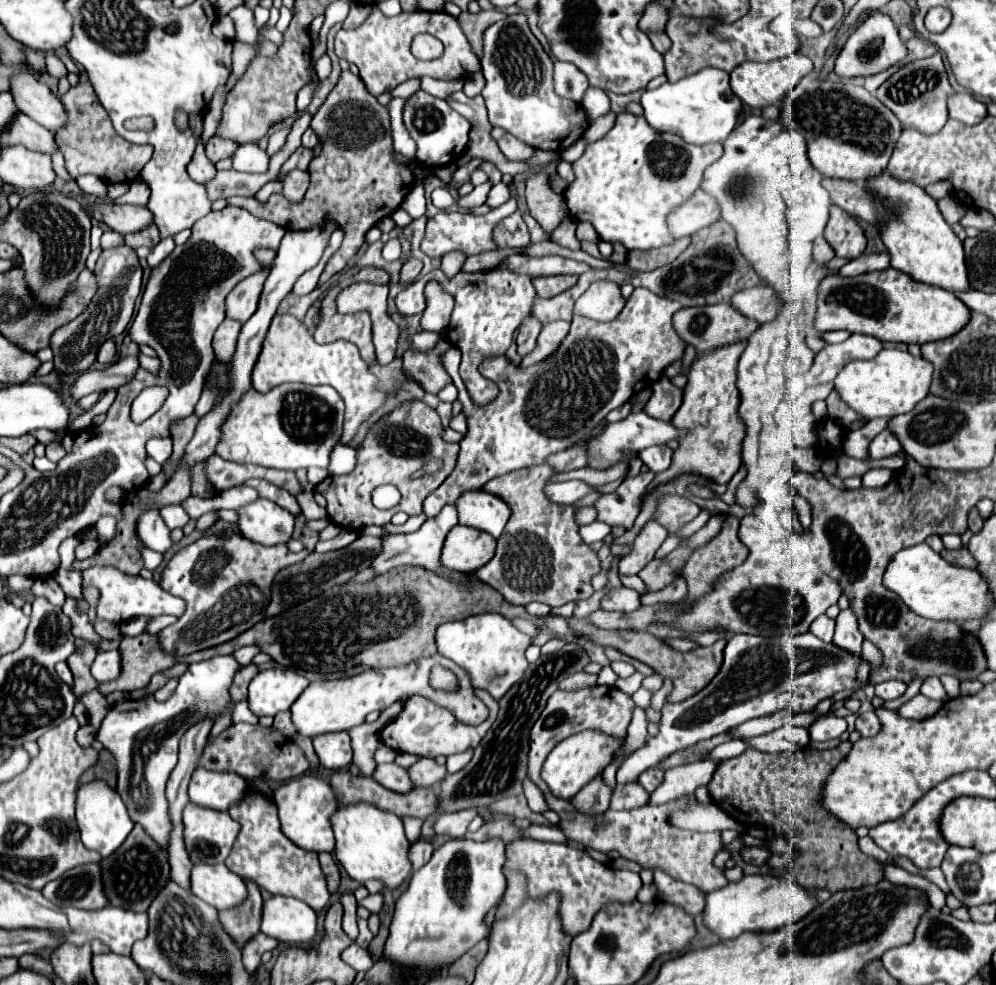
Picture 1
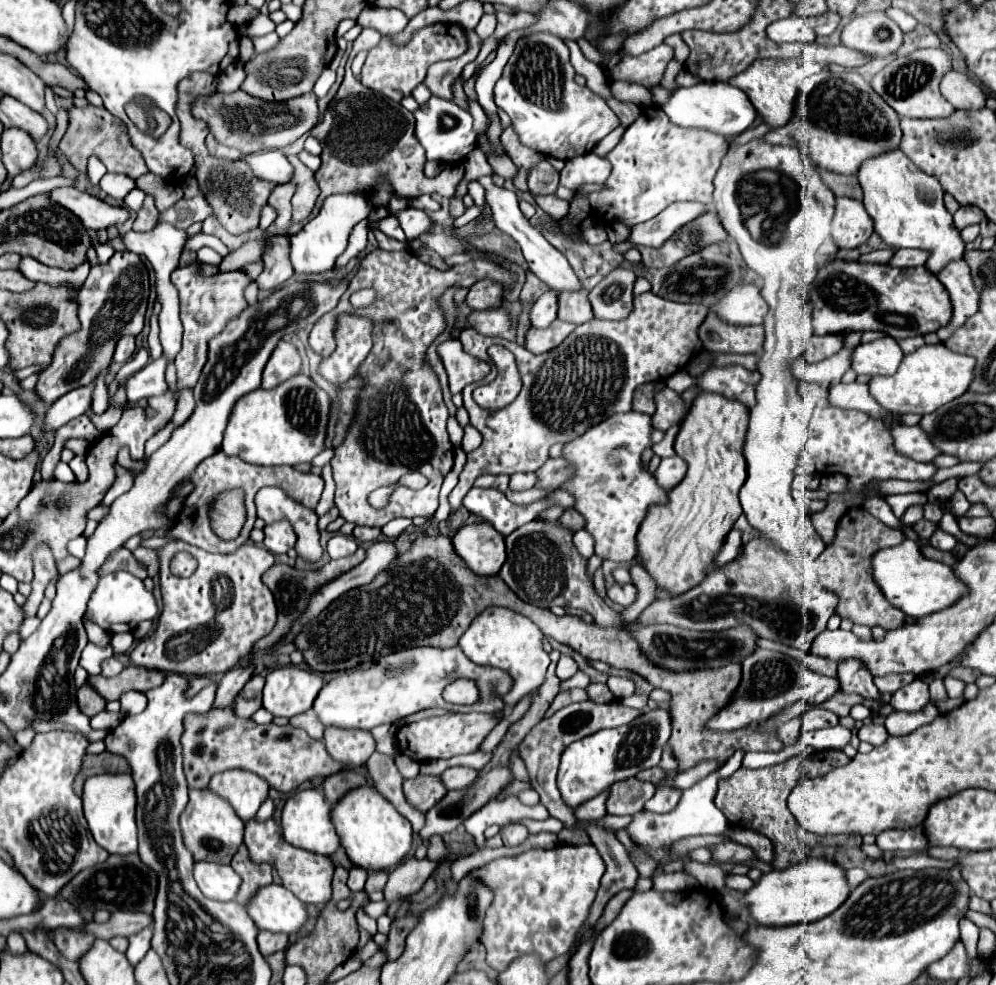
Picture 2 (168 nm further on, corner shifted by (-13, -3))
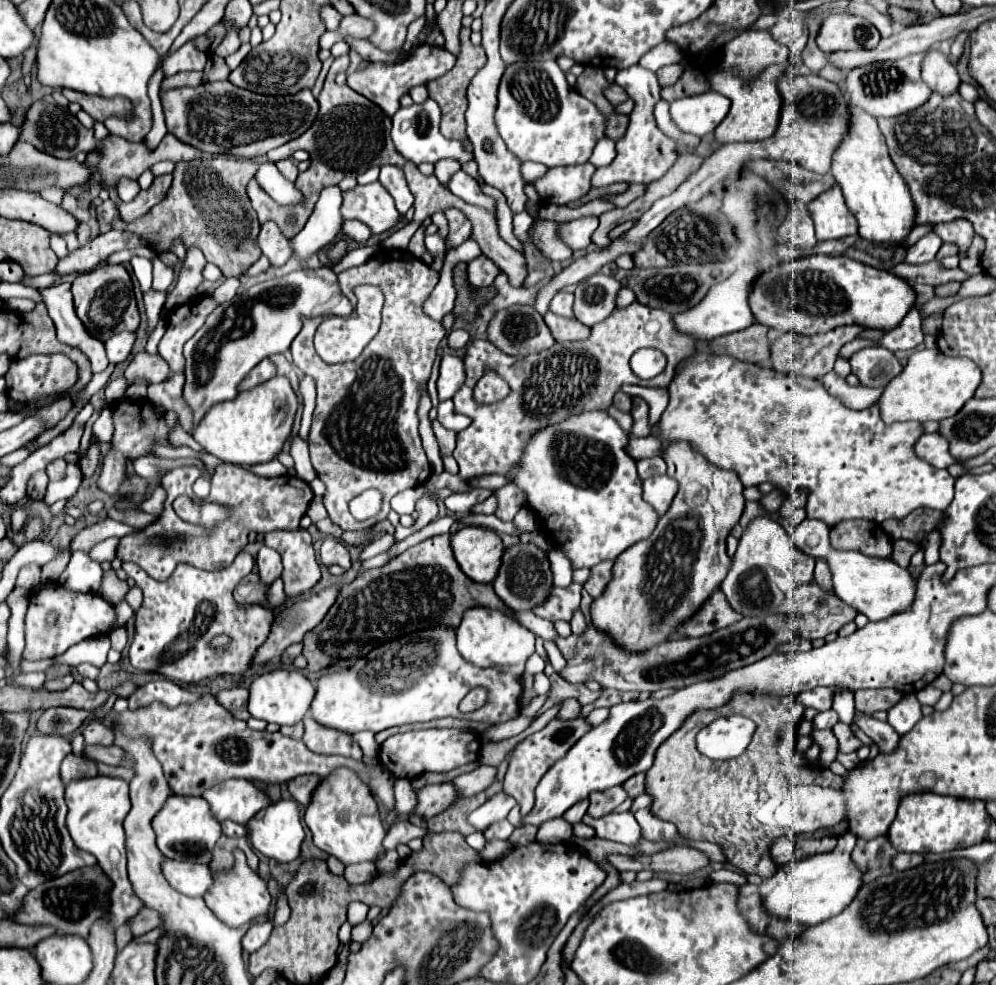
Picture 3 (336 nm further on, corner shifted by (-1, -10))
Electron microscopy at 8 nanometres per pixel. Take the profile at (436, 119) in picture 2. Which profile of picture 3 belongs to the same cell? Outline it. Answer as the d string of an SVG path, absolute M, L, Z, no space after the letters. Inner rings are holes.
M426 99L420 105L410 105L410 107L402 107L394 113L392 117L392 139L394 145L398 149L400 155L404 155L408 161L420 165L420 163L436 163L440 159L456 159L458 163L466 163L472 159L472 155L468 151L464 151L460 141L454 139L446 139L440 133L440 107L434 99Z

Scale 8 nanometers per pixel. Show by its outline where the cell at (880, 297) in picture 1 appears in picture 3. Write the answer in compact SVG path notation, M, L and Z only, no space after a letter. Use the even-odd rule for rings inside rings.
M810 255L790 263L776 265L754 281L754 289L750 293L750 307L758 323L766 327L774 327L780 333L792 331L798 335L818 335L842 325L860 325L866 329L892 331L902 323L902 319L908 315L908 311L914 305L916 305L916 291L906 279L894 273L888 273L884 269L864 265L846 255L840 255L840 257Z

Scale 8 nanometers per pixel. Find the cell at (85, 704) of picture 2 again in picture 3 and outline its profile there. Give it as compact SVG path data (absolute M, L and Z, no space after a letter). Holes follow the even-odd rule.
M50 707L38 719L38 731L44 735L72 735L90 717L84 709Z

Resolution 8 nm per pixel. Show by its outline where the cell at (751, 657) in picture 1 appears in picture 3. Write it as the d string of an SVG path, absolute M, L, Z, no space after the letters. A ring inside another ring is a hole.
M816 687L812 691L802 691L798 695L798 701L804 705L804 707L812 707L816 711L828 711L832 707L832 700L834 692L842 691L842 687Z

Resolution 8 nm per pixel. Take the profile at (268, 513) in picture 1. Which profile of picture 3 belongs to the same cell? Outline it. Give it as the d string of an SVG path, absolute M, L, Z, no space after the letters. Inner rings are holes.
M262 547L258 557L256 557L256 563L260 567L260 579L264 583L272 583L280 573L282 573L282 561L280 561L280 553L270 549L270 547Z

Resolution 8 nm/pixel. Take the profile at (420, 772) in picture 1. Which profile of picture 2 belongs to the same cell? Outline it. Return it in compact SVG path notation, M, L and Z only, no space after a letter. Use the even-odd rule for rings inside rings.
M466 766L448 768L448 770L442 774L444 786L446 786L448 790L466 788L466 786L470 786L476 778L478 778L478 770L474 770L474 768L466 768Z

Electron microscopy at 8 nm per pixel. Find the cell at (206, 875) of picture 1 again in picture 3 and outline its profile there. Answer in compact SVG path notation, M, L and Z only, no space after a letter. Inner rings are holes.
M166 859L162 863L162 873L176 891L188 897L204 897L214 885L214 875L208 865L178 863L174 859Z

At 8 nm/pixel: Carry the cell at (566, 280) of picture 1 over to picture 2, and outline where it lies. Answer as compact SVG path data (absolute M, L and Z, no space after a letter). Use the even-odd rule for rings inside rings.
M588 290L582 292L562 292L558 298L558 318L564 322L584 324L594 318L592 306L588 302Z

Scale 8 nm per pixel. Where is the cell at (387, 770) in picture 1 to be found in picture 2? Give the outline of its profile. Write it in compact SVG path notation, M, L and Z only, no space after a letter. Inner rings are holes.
M418 776L414 780L404 780L406 800L420 812L428 812L446 796L446 786L440 776Z

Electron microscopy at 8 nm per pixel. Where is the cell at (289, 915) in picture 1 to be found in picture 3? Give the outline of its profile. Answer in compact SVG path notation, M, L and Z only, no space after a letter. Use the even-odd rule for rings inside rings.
M236 851L236 865L230 873L214 873L214 891L206 895L206 905L230 927L250 925L260 917L268 917L272 913L272 897L268 893L266 883L246 865L244 853Z

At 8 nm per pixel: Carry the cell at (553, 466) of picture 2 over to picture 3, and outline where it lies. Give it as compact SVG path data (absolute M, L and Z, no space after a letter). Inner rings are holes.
M508 483L506 487L494 491L494 495L498 497L496 515L502 521L512 521L516 513L522 509L522 505L526 505L526 491L520 489L516 483Z

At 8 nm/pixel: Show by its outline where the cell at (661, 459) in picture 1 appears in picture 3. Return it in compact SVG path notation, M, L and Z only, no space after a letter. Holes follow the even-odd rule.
M654 475L642 481L642 489L644 501L650 503L660 515L664 515L678 491L678 483L668 475Z

